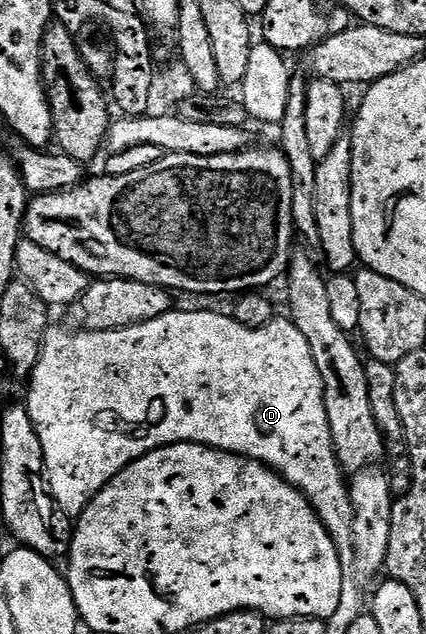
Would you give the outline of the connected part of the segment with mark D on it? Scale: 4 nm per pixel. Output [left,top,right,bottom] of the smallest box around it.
[26,311,354,569]

